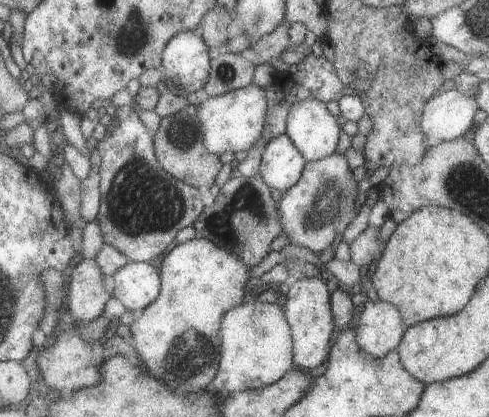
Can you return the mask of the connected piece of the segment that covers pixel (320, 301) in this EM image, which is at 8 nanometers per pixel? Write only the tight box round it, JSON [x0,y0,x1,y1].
[281,278,339,370]

